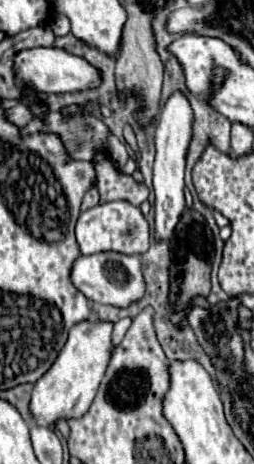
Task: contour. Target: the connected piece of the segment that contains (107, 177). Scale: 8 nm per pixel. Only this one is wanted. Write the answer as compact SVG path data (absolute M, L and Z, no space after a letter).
M97 155L93 161L95 169L99 169L99 203L109 203L115 199L127 199L133 205L141 205L149 197L149 189L133 181L133 177L121 175L115 171L111 159Z

